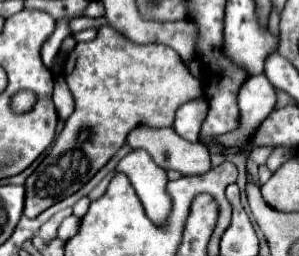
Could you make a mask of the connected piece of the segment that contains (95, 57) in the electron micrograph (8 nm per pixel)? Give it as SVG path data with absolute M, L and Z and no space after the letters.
M100 27L98 35L88 43L78 43L74 51L66 57L64 63L64 79L68 83L68 89L74 97L76 109L66 119L66 125L60 133L60 137L54 143L54 149L50 149L50 155L42 159L38 165L38 171L32 173L30 179L26 179L26 203L24 203L24 215L26 217L38 217L44 209L52 207L54 203L62 201L64 197L76 193L82 189L110 159L116 155L116 151L124 145L128 133L140 125L146 127L172 127L176 109L190 99L196 99L202 93L200 79L194 79L184 65L180 65L180 57L174 53L174 49L166 45L138 45L120 35L112 27Z

